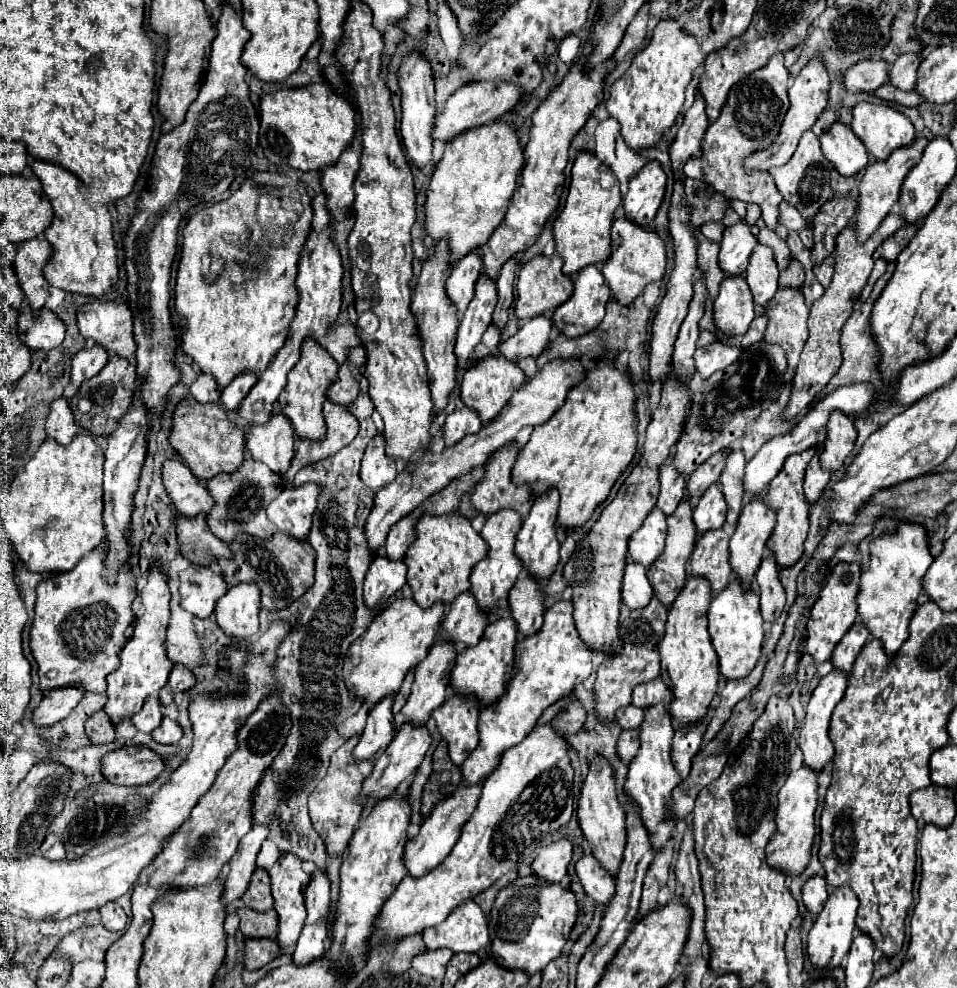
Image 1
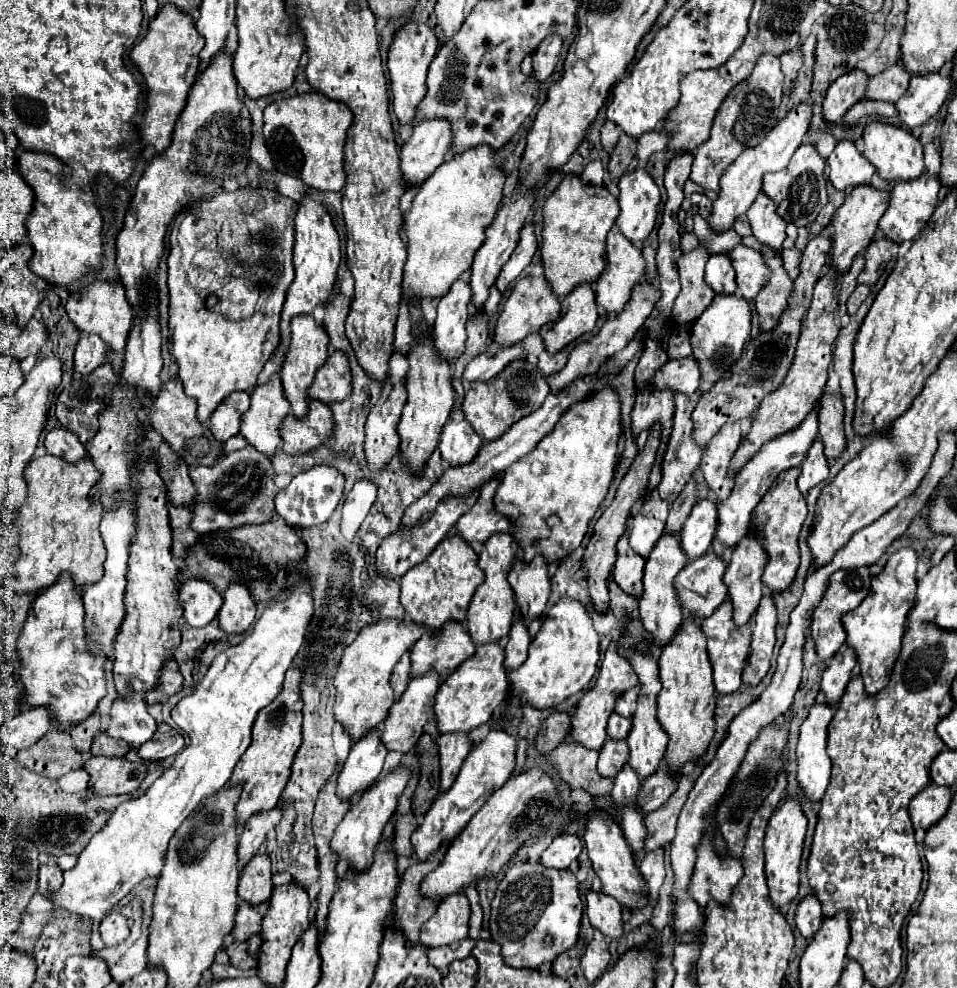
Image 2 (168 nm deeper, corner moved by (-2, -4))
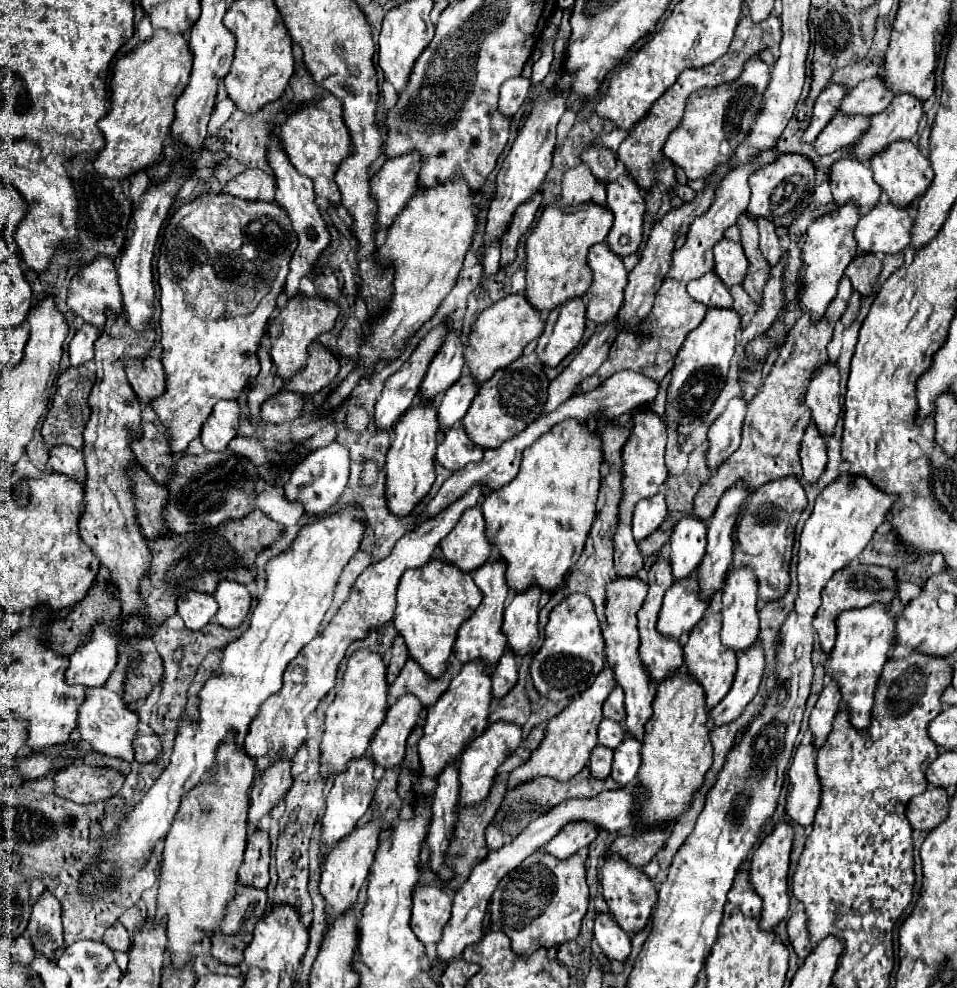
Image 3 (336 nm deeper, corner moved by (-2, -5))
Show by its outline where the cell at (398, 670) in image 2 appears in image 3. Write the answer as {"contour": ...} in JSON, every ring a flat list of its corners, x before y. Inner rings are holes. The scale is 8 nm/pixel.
{"contour":[[398,635,396,639,394,639,394,645,392,645,392,659,390,659,390,663,388,663,388,683,392,683,394,679,396,679,396,675,400,673,400,669,404,667,404,663,406,663,406,659,408,659,408,647,406,647,406,643,404,643,404,639]]}

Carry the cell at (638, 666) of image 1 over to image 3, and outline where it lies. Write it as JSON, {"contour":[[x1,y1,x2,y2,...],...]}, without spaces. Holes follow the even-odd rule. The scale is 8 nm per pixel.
{"contour":[[604,665,604,669,600,671,600,675,592,683,592,687,586,689,580,695,580,699,574,699,562,713,558,713,554,719,548,721,544,741,540,743,540,747,532,753,532,757,522,767,518,767,510,773,508,787,516,787,524,781,538,777,538,775,548,775,558,781,566,781,566,779,574,777,588,763,592,749,598,745,598,725,604,719,602,705,614,687,616,687,614,671,612,671,612,667]]}

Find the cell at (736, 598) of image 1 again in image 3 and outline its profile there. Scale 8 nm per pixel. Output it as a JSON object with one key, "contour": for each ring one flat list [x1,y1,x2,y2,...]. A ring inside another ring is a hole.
{"contour":[[720,611,706,613,704,619,700,619,700,623,690,631,690,639,684,645,686,667,688,667,690,675,694,675,698,679,698,683,702,683,702,687,706,691,706,709,708,711,712,707,716,707,728,695,734,675,736,675,736,651,724,647,720,641,720,627,722,627,720,615,722,615]]}

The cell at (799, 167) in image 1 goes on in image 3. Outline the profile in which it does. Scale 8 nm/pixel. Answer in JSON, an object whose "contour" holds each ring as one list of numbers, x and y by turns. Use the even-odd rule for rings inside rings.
{"contour":[[784,153,780,155,780,159,776,159,776,163,762,167,760,171,756,171,756,175,752,175,750,179,752,197,748,213,752,213,754,217,766,217,776,227,790,227,792,221,796,221,810,207,814,187,816,187,814,163,804,155]]}

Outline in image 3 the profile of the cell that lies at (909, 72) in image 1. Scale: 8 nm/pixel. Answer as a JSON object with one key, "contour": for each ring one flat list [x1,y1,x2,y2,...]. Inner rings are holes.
{"contour":[[878,75,878,77,864,79,862,83,858,83,848,93,848,97,842,101,840,111,848,113,848,115,856,113,856,115,872,117,872,115,884,111,892,99,894,99,894,91,890,91,890,87]]}

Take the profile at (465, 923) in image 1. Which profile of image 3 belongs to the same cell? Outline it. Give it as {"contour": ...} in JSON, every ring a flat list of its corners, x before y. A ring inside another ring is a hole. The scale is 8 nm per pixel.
{"contour":[[422,887,414,891,414,907,410,927,424,945,438,943,452,915,452,897,438,887]]}

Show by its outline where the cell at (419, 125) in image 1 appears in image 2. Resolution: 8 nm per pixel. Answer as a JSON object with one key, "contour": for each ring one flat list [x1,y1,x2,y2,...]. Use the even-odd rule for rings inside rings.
{"contour":[[408,22,394,34,394,40,388,48,388,76,390,76,390,90,394,96,392,100,394,114,404,124,414,122,416,106,426,96,426,72,436,50,438,50,438,38,428,24]]}

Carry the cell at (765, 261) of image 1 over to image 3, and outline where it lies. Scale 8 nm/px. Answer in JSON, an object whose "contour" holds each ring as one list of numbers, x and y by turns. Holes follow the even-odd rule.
{"contour":[[730,239,718,241,714,245,714,261,716,261,716,275,726,283,726,287,742,285,748,273,748,259,740,243,734,243]]}

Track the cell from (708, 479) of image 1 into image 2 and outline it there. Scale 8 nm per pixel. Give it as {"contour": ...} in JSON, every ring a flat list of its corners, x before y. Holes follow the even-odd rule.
{"contour":[[688,482,684,486,684,492,680,492,678,498,670,506,670,514,668,514,668,520,666,520,664,534,674,534,676,536,694,504,696,504,696,486,692,482]]}

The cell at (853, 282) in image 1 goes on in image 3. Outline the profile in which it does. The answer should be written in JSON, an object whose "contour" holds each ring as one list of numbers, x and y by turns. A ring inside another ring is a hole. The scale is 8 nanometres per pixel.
{"contour":[[842,277,838,295,826,309,826,313,814,321,808,313,804,313,796,325,790,329,786,343,780,347,778,357,772,365,770,375,764,381,764,389,748,403,748,413,742,427,742,445,736,453,732,453,718,471,708,479,708,483,698,491,694,499,694,513,700,515,700,519,708,521,710,515,716,511,716,505,726,489,730,489,738,479,744,479,750,489,758,489,760,485,794,475,800,479,800,441,804,437,804,431,808,423,812,421,810,411,804,403,804,393,812,381,812,375,818,367,828,365,828,351,826,345,832,339,834,325,840,321,848,299,852,295,852,285,848,277]]}

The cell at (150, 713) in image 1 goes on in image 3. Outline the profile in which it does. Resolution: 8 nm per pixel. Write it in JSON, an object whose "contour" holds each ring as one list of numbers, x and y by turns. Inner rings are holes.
{"contour":[[94,687,88,691,86,701,80,707,80,717,78,717,78,727,82,739,90,741,92,747,100,753,112,755,112,757,122,757,128,763,134,761,134,739,138,735,138,725,140,719,136,711,130,709,130,705,124,701,120,693,114,693,106,687]]}

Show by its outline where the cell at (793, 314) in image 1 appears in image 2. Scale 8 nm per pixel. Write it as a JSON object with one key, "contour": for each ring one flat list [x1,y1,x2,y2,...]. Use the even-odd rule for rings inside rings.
{"contour":[[762,246,760,254,770,268,770,276,768,276,768,282,762,286,760,294,756,294,754,304,756,304,762,330,770,332,776,326,776,320,780,318,782,310,786,310,786,302,788,302,794,282,786,274,782,266,782,258,776,252,768,250,768,246]]}

